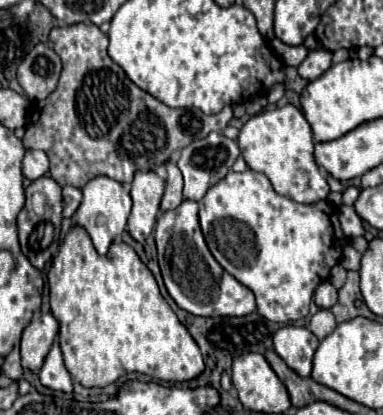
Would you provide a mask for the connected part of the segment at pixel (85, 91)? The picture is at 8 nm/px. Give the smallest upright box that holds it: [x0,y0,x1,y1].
[23,23,233,187]

